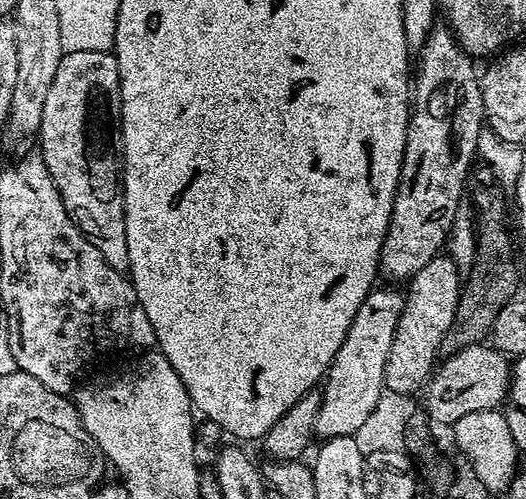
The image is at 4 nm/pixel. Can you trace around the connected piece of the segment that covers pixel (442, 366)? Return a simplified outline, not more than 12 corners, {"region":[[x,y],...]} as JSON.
{"region":[[488,343],[444,357],[423,389],[434,425],[500,409],[510,357]]}

